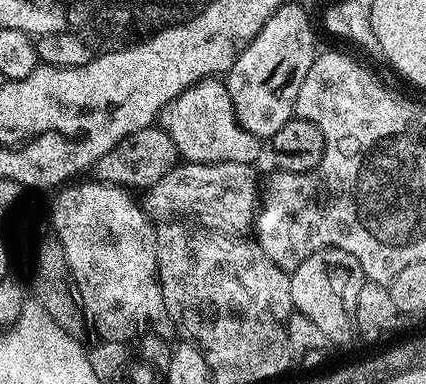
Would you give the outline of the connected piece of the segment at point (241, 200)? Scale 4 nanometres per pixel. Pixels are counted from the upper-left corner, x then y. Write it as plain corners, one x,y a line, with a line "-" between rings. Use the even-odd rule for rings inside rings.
223,161
220,164
180,163
170,168
158,183
147,190
144,205
147,210
152,209
158,213
164,213
160,215
195,217
219,233
240,237
253,228
255,215
260,205
260,183
256,181
254,170
252,165
229,161

